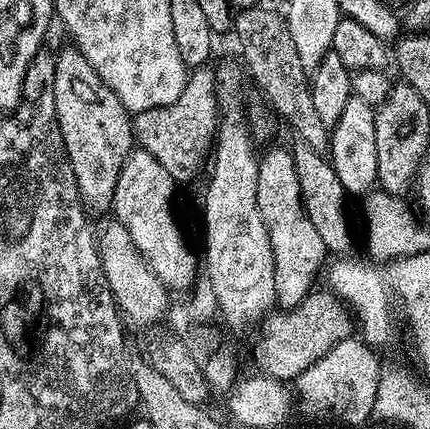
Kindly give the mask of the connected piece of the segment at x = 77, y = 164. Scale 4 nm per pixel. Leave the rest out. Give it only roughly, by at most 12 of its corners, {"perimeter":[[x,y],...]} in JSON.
{"perimeter":[[72,44],[57,124],[78,196],[109,211],[134,150],[127,105]]}

